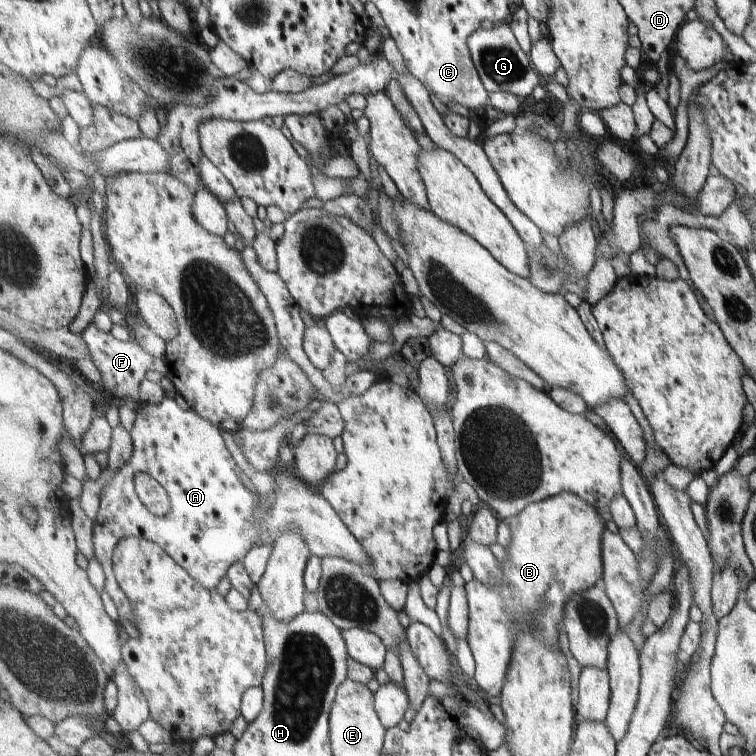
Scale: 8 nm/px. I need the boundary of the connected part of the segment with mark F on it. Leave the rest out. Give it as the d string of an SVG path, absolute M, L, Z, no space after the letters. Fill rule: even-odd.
M95 321L89 323L82 335L88 343L92 359L96 362L104 378L103 386L105 388L100 389L100 387L94 385L98 391L107 389L117 397L123 396L123 394L131 394L138 398L139 384L145 378L147 370L159 372L162 375L168 372L168 365L165 360L147 352L132 335L128 341L122 342L119 338L115 338L110 331L101 330Z

